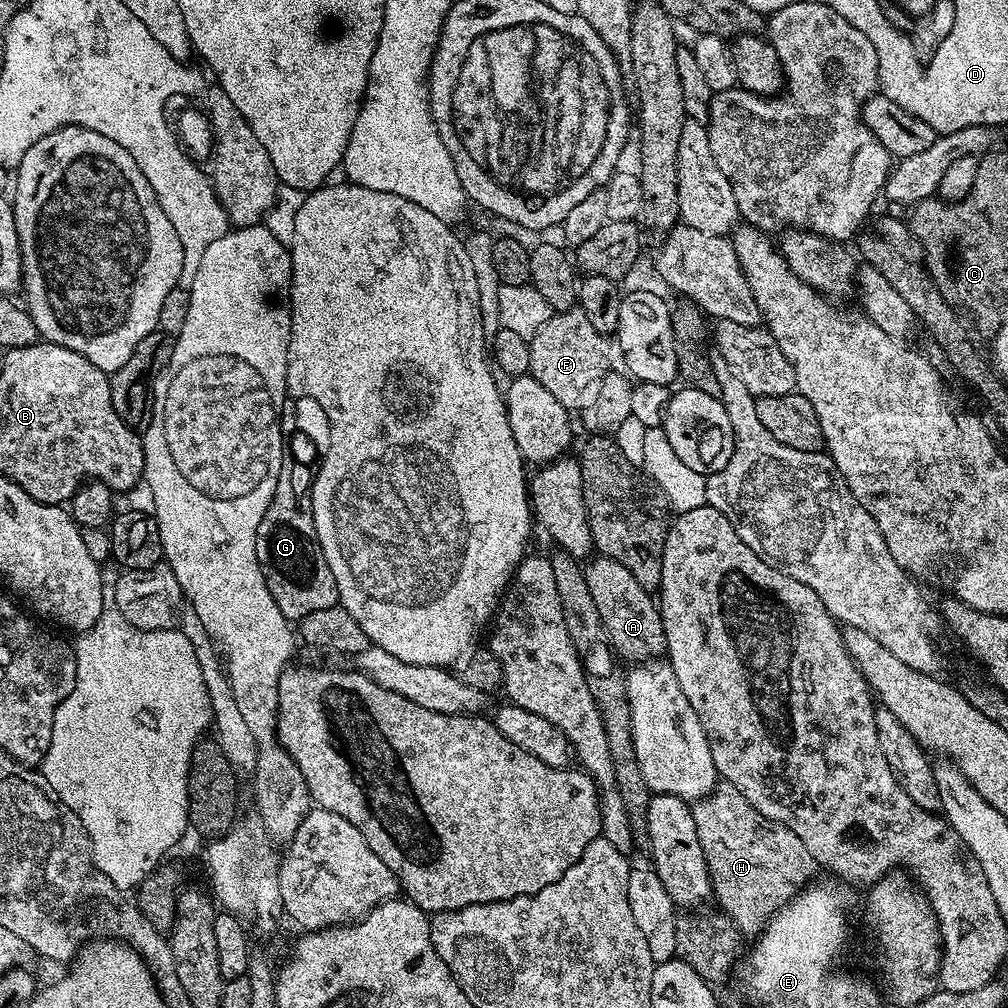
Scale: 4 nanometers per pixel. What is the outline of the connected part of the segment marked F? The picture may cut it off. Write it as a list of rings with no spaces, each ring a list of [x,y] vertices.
[[[579,307],[555,313],[530,341],[528,371],[534,379],[542,382],[542,386],[546,386],[546,390],[550,390],[550,394],[554,394],[554,398],[558,398],[558,402],[562,402],[564,408],[585,408],[590,406],[602,387],[602,378],[610,371],[608,340],[605,333],[590,326],[590,318],[586,318]]]

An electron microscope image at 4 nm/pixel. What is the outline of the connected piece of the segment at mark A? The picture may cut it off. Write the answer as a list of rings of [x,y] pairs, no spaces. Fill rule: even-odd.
[[[593,555],[591,559],[583,565],[583,574],[586,580],[586,588],[594,600],[594,605],[598,608],[598,615],[608,631],[609,642],[612,645],[617,657],[632,660],[628,662],[643,662],[653,658],[660,658],[665,655],[668,643],[664,633],[664,623],[660,617],[660,610],[653,593],[646,591],[642,586],[638,586],[634,574],[622,566],[622,562],[614,562],[614,558],[609,556]]]

